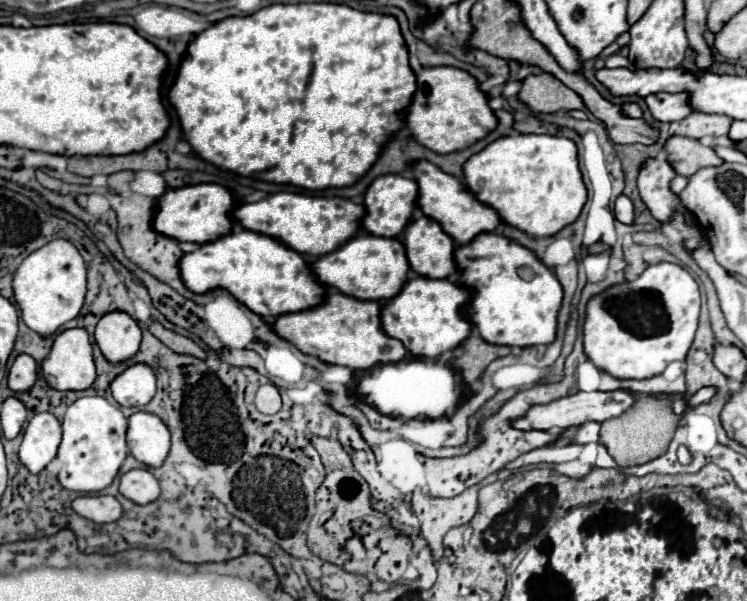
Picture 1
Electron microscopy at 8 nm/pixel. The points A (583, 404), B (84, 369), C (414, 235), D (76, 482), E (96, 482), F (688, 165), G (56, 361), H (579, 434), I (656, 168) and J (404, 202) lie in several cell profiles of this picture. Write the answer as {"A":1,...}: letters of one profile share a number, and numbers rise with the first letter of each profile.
{"A":1,"B":2,"C":3,"D":4,"E":4,"F":5,"G":2,"H":6,"I":7,"J":8}

